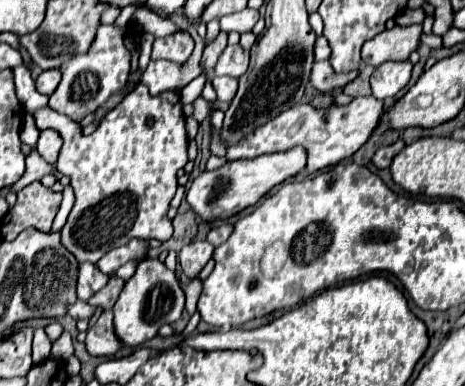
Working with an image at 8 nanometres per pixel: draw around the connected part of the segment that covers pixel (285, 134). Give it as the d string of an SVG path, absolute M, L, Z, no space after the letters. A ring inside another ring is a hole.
M356 97L348 105L332 105L330 109L316 109L312 105L294 105L268 121L266 125L258 127L252 135L242 139L242 143L228 149L226 157L230 161L234 159L254 159L264 153L278 153L292 149L296 145L306 149L308 161L306 161L306 173L314 173L318 169L326 169L330 165L340 163L342 159L356 153L370 137L374 127L378 125L378 119L382 115L384 101L378 101L374 97Z

